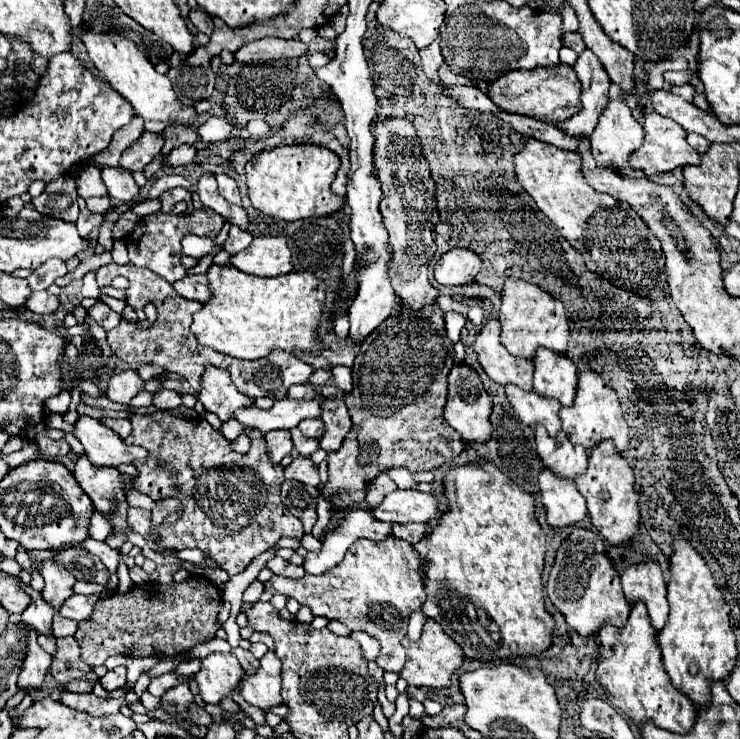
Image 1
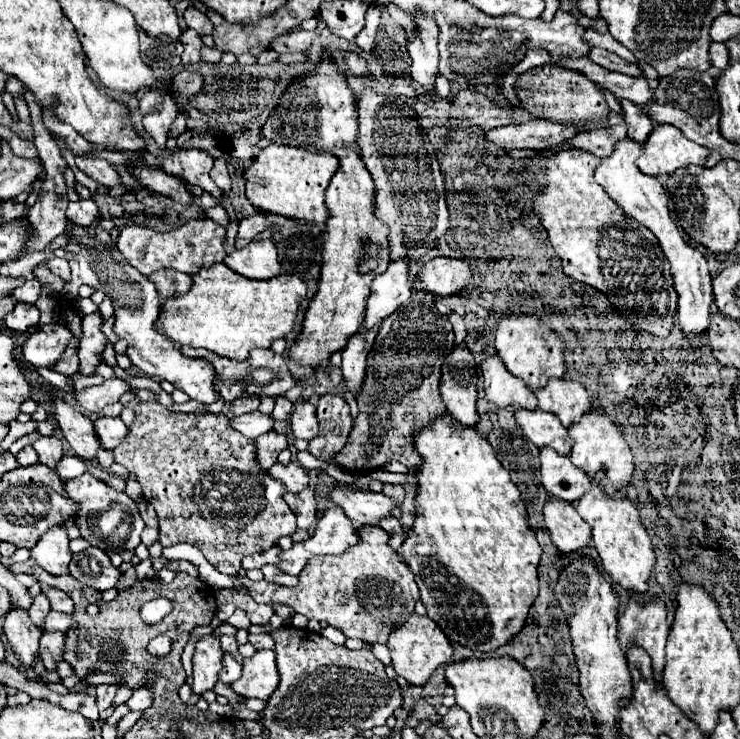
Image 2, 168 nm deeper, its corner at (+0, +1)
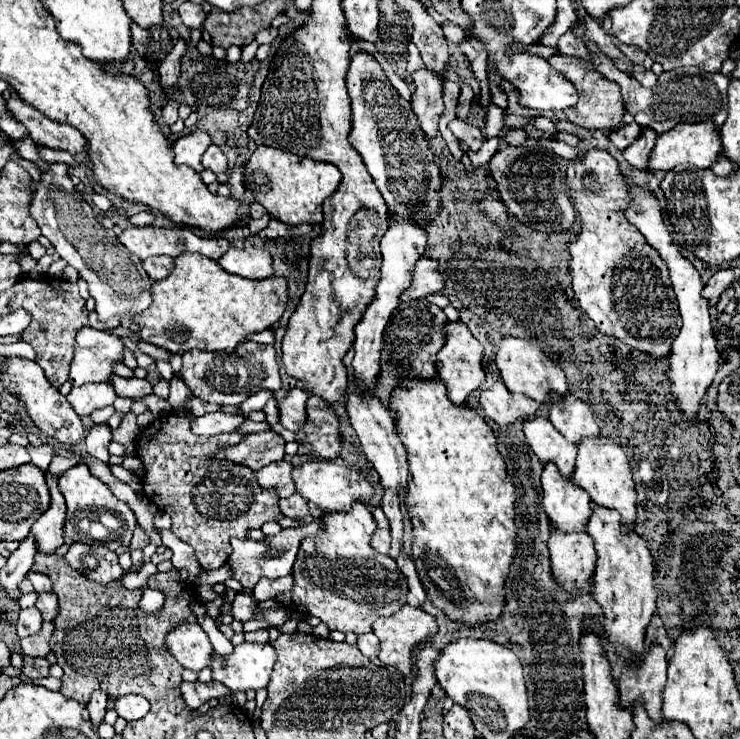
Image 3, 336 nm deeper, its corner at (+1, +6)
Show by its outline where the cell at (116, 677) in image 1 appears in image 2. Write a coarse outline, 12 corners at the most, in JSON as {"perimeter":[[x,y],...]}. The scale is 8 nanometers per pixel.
{"perimeter":[[98,685],[96,703],[100,711],[112,705],[118,685]]}

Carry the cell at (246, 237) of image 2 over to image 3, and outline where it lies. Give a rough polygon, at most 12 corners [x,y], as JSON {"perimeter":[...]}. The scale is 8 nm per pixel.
{"perimeter":[[271,220],[259,232],[263,238],[287,238],[287,224]]}

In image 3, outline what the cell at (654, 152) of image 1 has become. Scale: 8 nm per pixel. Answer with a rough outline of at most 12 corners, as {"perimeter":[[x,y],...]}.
{"perimeter":[[713,122],[657,136],[649,170],[711,168],[721,152]]}

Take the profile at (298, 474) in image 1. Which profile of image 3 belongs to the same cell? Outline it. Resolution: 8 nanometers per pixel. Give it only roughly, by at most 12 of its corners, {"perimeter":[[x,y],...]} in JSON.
{"perimeter":[[287,460],[257,470],[261,488],[277,490],[279,498],[295,492]]}

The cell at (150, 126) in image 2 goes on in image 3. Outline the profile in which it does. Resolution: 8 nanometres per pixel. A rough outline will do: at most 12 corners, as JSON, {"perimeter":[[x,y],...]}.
{"perimeter":[[179,38],[159,62],[159,80],[171,88],[181,74],[181,56],[187,48]]}

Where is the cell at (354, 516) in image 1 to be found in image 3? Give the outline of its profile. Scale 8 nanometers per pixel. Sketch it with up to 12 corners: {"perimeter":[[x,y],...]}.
{"perimeter":[[321,522],[283,528],[261,542],[231,540],[227,560],[241,592],[291,574],[301,540]]}

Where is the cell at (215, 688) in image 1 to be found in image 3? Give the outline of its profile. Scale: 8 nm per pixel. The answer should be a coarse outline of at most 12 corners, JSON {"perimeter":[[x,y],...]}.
{"perimeter":[[179,622],[165,646],[183,668],[199,672],[213,654],[197,622]]}

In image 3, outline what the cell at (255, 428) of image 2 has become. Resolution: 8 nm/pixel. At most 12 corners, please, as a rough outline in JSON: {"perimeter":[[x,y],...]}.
{"perimeter":[[211,412],[195,418],[199,436],[233,432],[245,418]]}

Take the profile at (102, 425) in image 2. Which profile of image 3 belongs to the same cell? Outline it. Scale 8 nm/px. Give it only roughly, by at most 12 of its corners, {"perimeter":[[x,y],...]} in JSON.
{"perimeter":[[93,426],[85,438],[89,456],[107,462],[111,430]]}

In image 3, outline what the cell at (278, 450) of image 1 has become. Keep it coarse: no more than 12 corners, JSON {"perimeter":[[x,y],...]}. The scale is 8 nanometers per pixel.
{"perimeter":[[271,430],[241,438],[213,458],[259,470],[285,458],[285,440]]}

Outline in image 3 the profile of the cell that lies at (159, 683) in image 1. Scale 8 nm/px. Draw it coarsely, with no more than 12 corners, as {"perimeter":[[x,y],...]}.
{"perimeter":[[137,694],[115,700],[117,716],[127,722],[149,712],[149,702]]}

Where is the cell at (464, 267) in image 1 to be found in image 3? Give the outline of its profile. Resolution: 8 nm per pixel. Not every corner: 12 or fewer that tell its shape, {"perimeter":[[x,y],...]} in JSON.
{"perimeter":[[417,260],[411,288],[401,302],[425,298],[443,288],[437,260]]}

